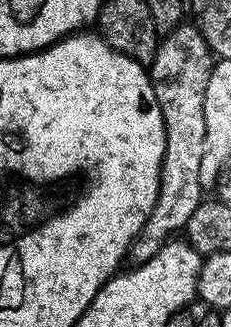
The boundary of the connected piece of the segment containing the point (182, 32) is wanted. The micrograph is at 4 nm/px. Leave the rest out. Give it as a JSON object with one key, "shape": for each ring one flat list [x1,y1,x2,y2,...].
{"shape":[[187,23,175,28,160,40,155,58,149,63,151,81,155,85,157,103,161,107,161,115,165,119,165,155,161,175,157,182,155,205,141,231,135,236,131,244,129,257,132,262,148,261,161,251,161,247,176,236,178,231,186,230,189,215,197,211,199,204,205,200,205,190,200,180,201,154,205,152,205,87,209,83,213,54,211,48,205,43,194,24]]}

